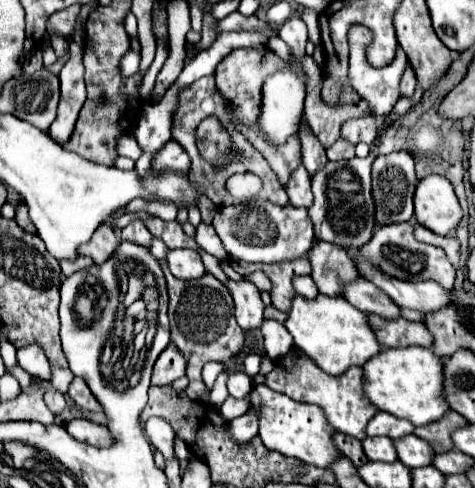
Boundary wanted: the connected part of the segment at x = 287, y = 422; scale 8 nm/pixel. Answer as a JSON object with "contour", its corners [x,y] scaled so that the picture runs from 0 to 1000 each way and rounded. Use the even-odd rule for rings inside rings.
{"contour":[[[541,789],[528,801],[528,838],[537,838],[545,850],[545,891],[566,920],[579,920],[604,936],[625,936],[667,957],[697,957],[714,936],[722,936],[701,904],[701,875],[688,867],[672,832],[625,826],[558,789]]]}

